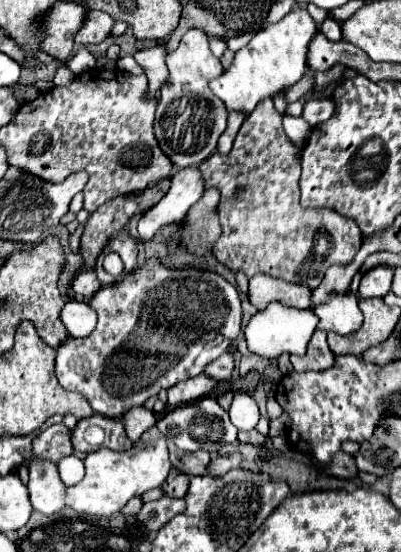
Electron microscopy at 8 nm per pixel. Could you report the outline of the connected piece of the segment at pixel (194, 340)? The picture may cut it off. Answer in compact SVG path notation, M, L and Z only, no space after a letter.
M151 257L149 261L145 261L143 265L137 265L125 279L113 283L113 285L105 285L101 287L89 301L89 307L95 309L97 313L97 327L93 329L91 335L87 337L71 337L67 335L67 341L61 343L61 347L57 347L57 355L55 355L55 375L57 381L63 389L71 391L71 393L79 393L83 395L89 405L93 407L95 413L105 415L105 417L121 417L129 407L133 405L143 405L149 397L155 397L161 389L169 389L181 381L187 381L191 377L197 377L203 373L203 369L215 361L219 355L223 355L231 343L239 337L241 333L241 299L237 293L237 287L231 285L229 281L225 281L225 277L221 277L215 271L199 271L199 269L169 269L165 265L161 265L161 261L157 257Z

